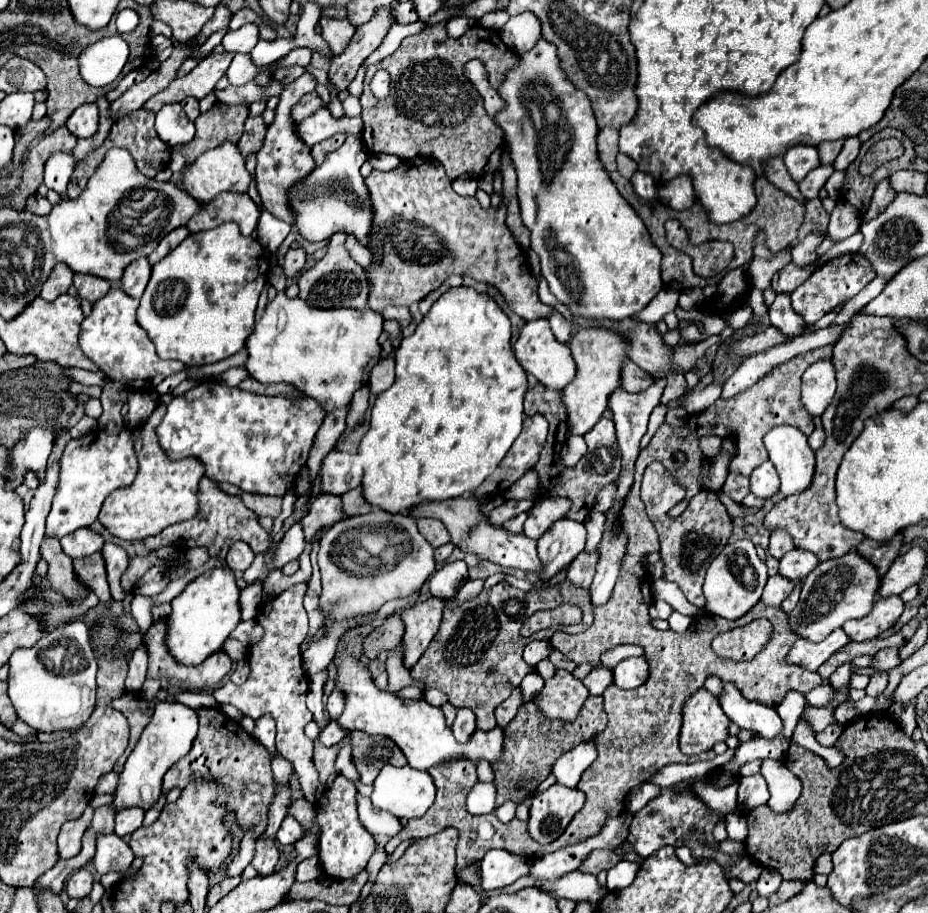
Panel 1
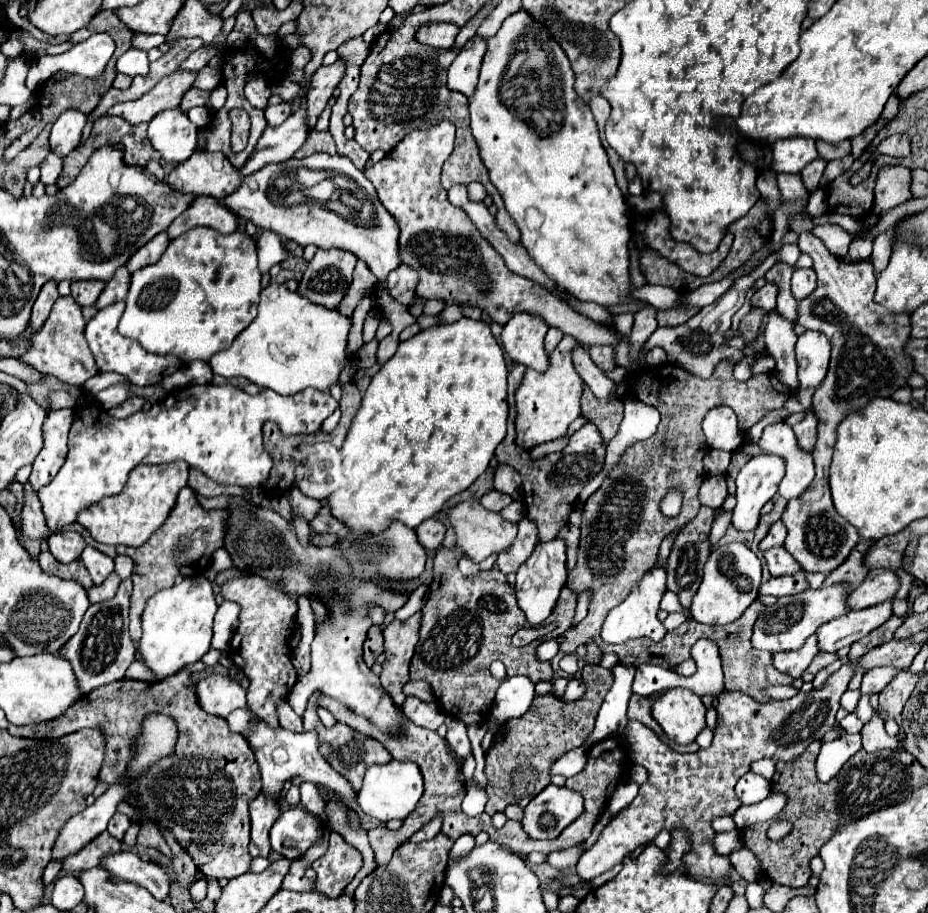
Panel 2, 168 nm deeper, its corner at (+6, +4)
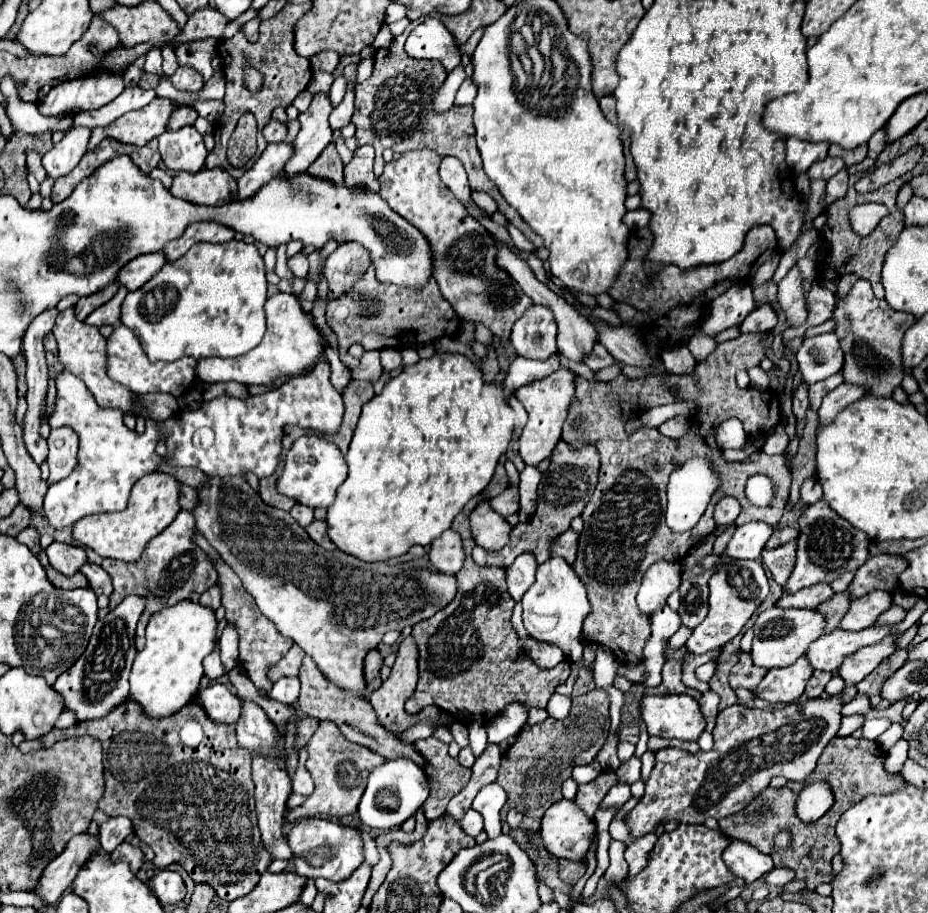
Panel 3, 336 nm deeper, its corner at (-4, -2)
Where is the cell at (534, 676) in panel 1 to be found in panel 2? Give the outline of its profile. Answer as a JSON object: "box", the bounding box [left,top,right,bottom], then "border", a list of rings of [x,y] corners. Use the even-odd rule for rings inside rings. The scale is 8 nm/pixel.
{"box":[489,675,535,725],"border":[[[521,675],[507,677],[497,689],[489,719],[497,725],[503,725],[513,717],[525,715],[533,701],[533,689],[535,685],[527,677],[521,677]]]}

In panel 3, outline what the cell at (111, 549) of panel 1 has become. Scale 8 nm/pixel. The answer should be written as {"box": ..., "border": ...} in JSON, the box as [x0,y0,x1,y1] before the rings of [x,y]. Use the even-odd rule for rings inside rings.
{"box":[81,563,113,595],"border":[[[85,563],[85,565],[81,567],[81,573],[85,573],[85,577],[87,577],[89,583],[91,583],[91,589],[93,589],[97,595],[111,595],[111,593],[113,593],[111,577],[107,575],[107,571],[103,571],[101,565]]]}

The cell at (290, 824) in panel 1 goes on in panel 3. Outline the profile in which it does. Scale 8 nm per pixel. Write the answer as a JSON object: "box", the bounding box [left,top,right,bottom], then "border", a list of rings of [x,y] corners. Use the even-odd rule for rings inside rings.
{"box":[287,817,363,881],"border":[[[307,817],[293,823],[291,833],[287,835],[287,843],[293,851],[295,871],[303,877],[325,877],[331,881],[343,881],[351,871],[355,871],[363,863],[363,851],[361,851],[361,837],[355,829],[339,825],[329,819],[319,817]]]}

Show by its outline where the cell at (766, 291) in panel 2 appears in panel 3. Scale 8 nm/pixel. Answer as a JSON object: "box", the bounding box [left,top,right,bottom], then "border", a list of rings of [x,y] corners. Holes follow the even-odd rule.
{"box":[741,303,777,333],"border":[[[765,303],[747,315],[747,319],[741,323],[741,333],[771,331],[775,325],[777,325],[777,313],[769,303]]]}

